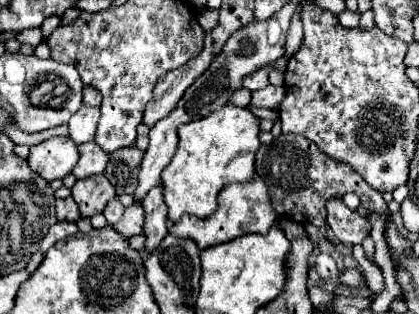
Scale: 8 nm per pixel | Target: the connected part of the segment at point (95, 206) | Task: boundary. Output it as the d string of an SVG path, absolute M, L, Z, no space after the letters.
M91 176L85 180L77 180L73 186L73 198L81 208L81 214L91 218L95 212L101 212L109 200L113 200L117 194L111 186L111 182L101 176Z

